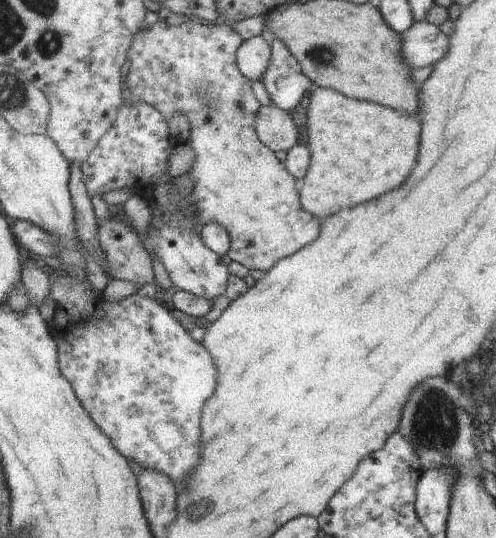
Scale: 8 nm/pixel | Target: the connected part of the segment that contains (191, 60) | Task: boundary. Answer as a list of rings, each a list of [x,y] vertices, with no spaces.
[[[193,17],[179,25],[158,20],[134,36],[126,58],[124,81],[132,98],[154,106],[166,118],[176,113],[188,118],[190,139],[186,142],[196,152],[196,164],[185,179],[192,181],[190,197],[197,210],[198,226],[201,228],[210,222],[225,226],[231,238],[229,258],[244,264],[248,270],[267,273],[276,266],[278,258],[296,254],[320,236],[320,218],[302,208],[296,178],[258,136],[256,116],[263,105],[254,94],[252,82],[237,65],[238,50],[243,43],[244,38],[228,23],[213,25]]]

